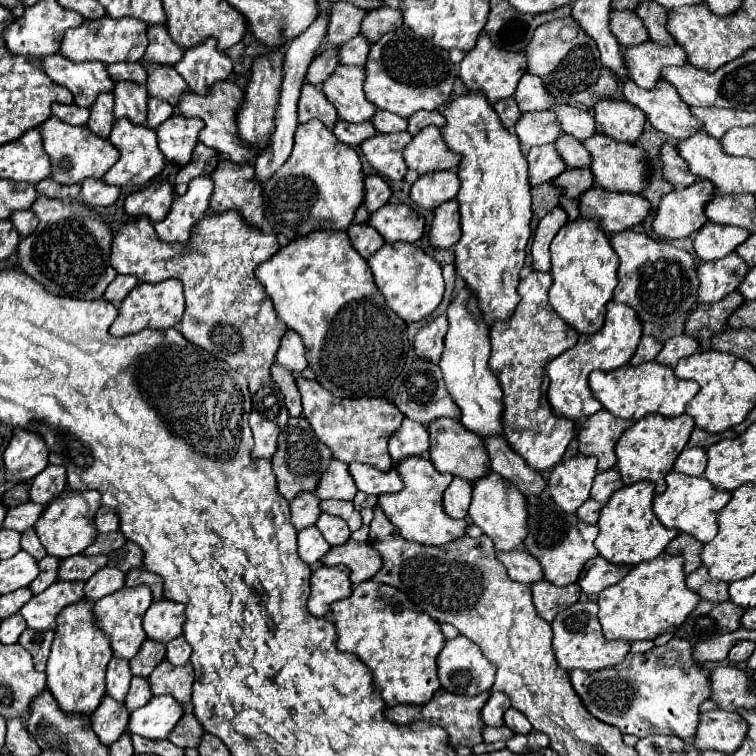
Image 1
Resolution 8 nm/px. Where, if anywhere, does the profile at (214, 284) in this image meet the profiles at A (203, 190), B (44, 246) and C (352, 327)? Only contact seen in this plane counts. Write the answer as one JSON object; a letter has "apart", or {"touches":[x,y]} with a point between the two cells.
{"A":{"touches":[178,241]},"B":{"touches":[110,256]},"C":{"touches":[272,301]}}

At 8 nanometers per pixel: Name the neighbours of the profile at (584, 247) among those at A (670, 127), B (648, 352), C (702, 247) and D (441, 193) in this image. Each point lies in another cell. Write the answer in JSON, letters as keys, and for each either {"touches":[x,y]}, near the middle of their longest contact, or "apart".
{"A":"apart","B":"apart","C":"apart","D":"apart"}

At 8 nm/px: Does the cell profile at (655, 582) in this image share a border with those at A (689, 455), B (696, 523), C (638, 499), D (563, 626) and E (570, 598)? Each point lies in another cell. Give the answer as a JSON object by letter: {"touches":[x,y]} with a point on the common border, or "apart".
{"A":"apart","B":"apart","C":{"touches":[650,560]},"D":{"touches":[602,630]},"E":"apart"}

